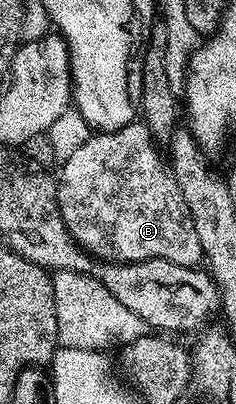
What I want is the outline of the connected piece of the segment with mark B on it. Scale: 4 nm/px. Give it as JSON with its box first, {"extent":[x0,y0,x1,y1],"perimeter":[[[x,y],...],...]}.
{"extent":[57,120,202,266],"perimeter":[[[134,120],[118,130],[106,130],[104,132],[90,133],[89,139],[75,152],[71,152],[68,158],[60,163],[61,174],[57,178],[57,203],[59,212],[71,232],[71,236],[78,242],[88,254],[94,258],[100,258],[106,262],[146,262],[152,258],[162,258],[171,260],[180,266],[197,266],[202,261],[201,245],[199,244],[199,235],[195,233],[195,220],[191,220],[191,212],[187,208],[187,200],[183,200],[183,192],[175,180],[170,163],[157,151],[158,143],[145,123],[141,120]]]}

